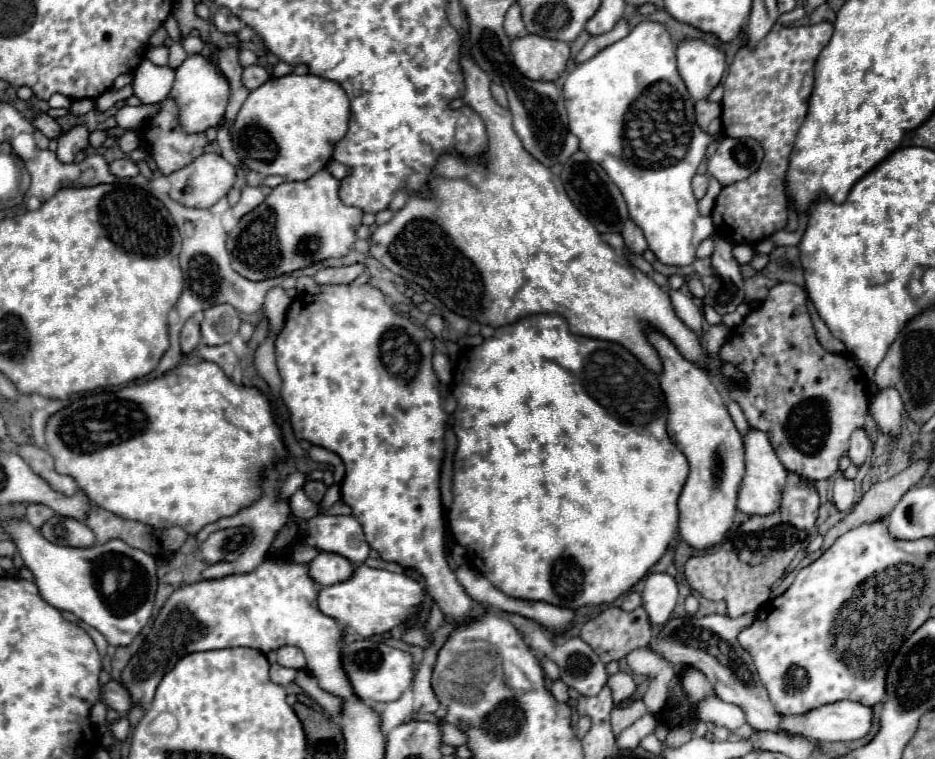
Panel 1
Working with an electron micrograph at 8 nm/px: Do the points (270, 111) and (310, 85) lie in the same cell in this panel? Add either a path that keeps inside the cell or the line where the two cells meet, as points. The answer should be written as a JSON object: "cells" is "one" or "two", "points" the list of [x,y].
{"cells":"one","points":[[287,96]]}

